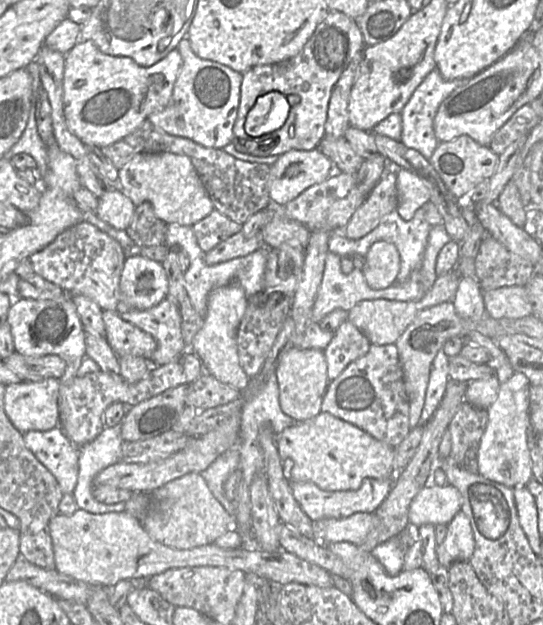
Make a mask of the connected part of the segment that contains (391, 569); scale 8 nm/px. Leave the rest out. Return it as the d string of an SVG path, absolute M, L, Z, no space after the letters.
M409 524L399 536L390 538L372 550L373 556L382 564L389 575L395 576L403 570L407 543L410 542L411 547L416 540L419 540L416 529Z

